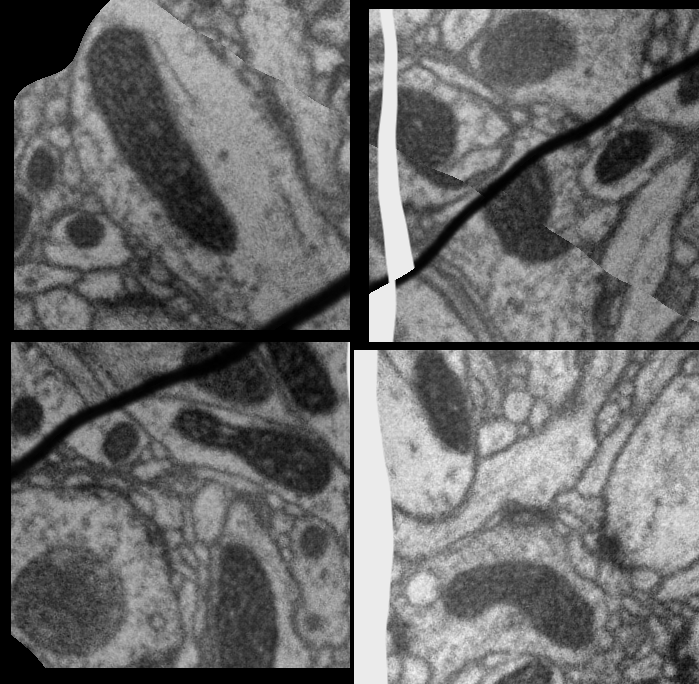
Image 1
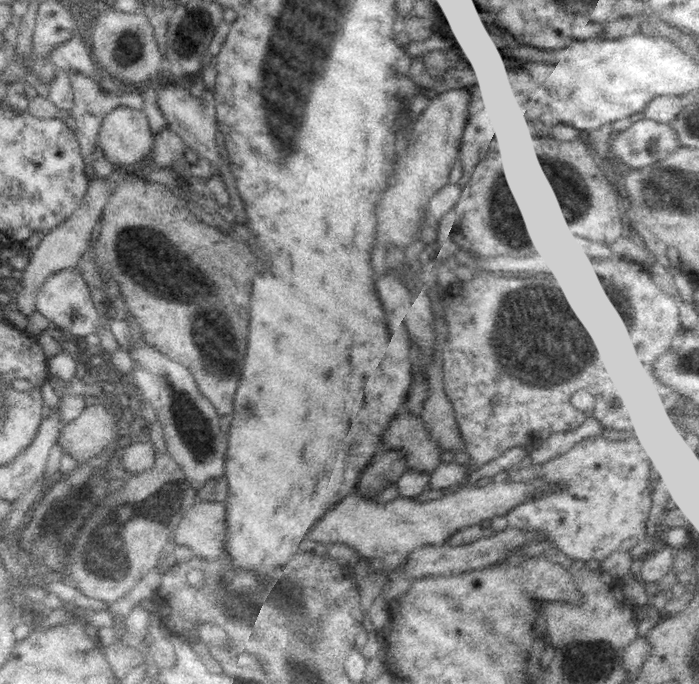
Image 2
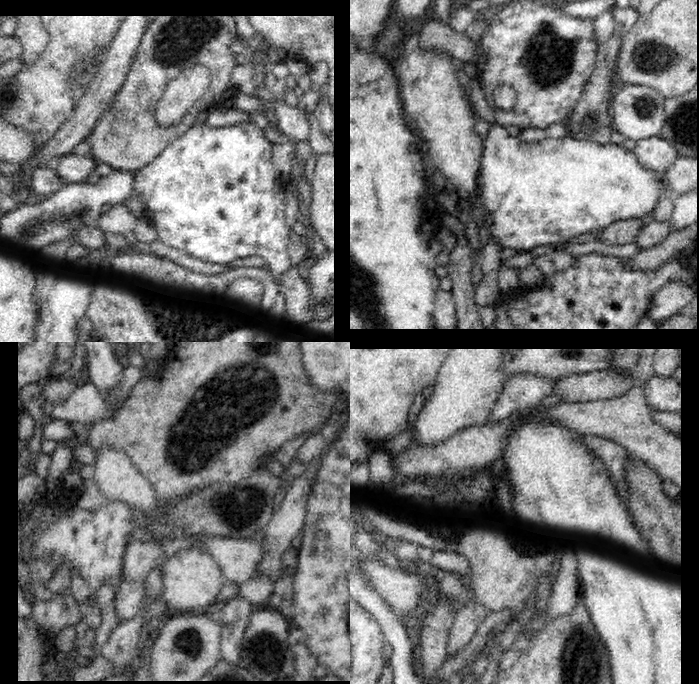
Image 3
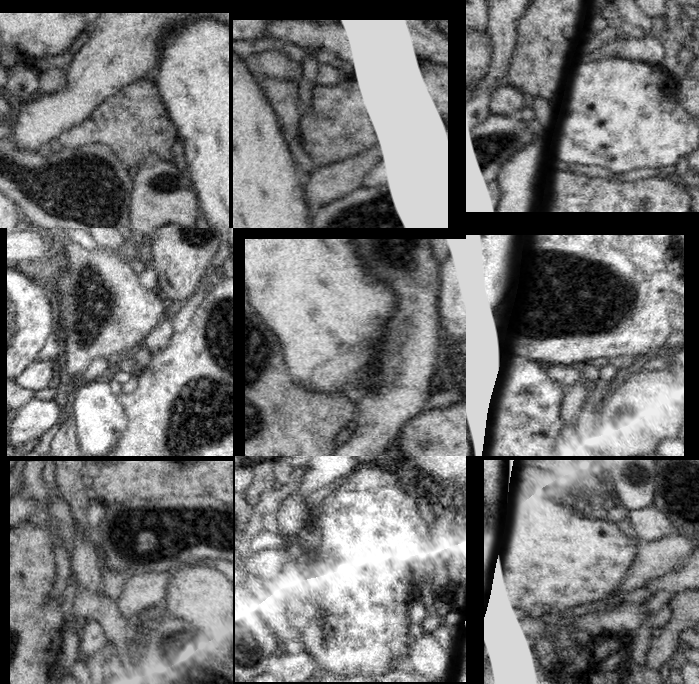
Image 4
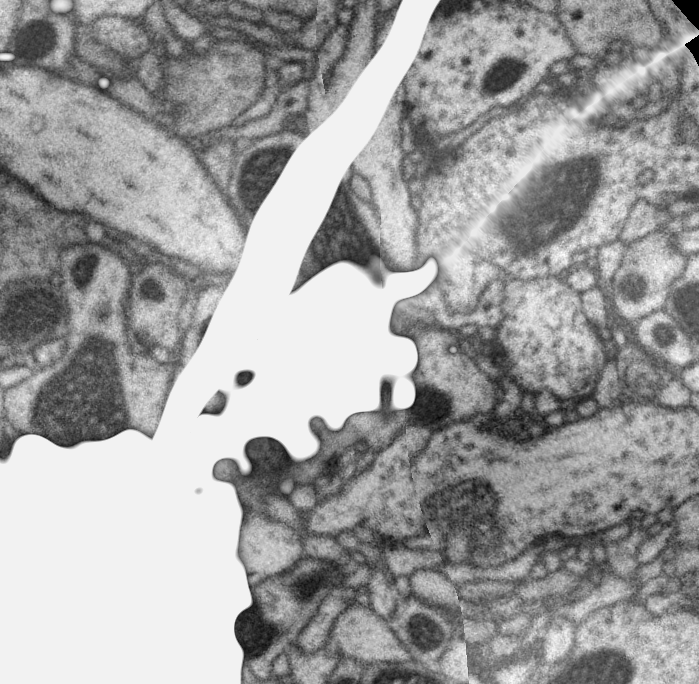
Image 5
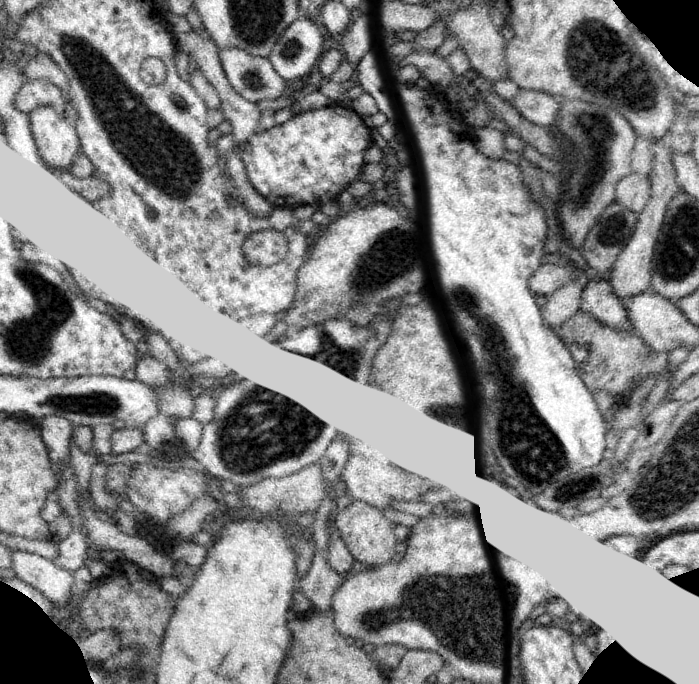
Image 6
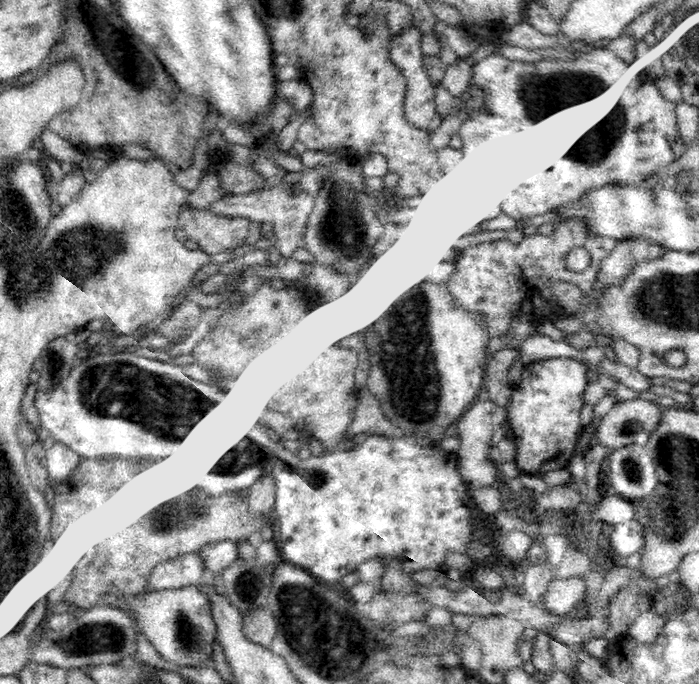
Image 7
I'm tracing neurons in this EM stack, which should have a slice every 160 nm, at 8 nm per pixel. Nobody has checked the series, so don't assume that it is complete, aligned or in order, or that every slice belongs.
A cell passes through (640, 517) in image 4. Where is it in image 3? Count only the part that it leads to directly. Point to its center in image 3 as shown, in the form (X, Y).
(656, 155)

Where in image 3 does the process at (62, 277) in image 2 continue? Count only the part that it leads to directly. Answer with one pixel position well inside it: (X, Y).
(86, 405)

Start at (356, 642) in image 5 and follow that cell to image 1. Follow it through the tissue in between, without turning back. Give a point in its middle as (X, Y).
(64, 315)

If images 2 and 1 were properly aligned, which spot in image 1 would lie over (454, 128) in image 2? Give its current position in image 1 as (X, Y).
(288, 67)

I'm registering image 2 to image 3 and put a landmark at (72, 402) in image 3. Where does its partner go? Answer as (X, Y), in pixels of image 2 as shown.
(29, 311)

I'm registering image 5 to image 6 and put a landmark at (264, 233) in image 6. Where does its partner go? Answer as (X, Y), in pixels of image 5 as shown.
(468, 279)

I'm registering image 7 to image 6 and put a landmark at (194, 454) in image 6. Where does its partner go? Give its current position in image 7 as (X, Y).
(371, 150)

